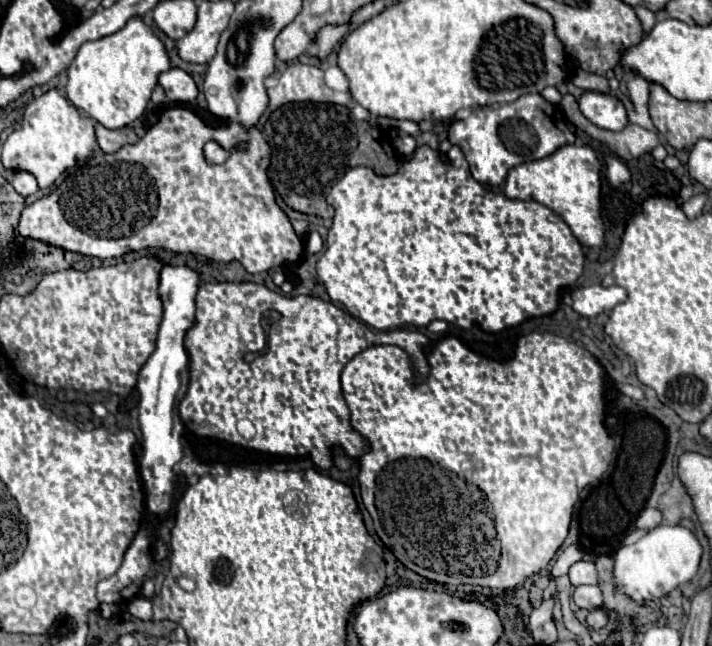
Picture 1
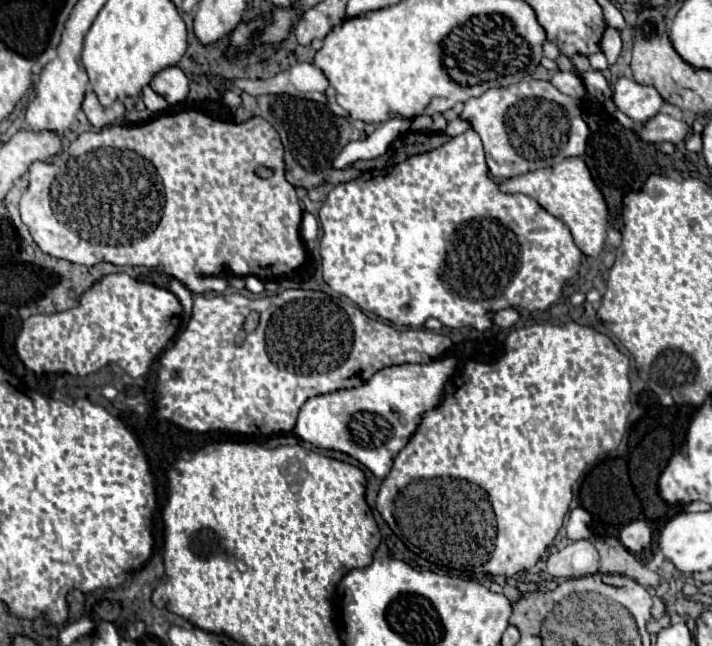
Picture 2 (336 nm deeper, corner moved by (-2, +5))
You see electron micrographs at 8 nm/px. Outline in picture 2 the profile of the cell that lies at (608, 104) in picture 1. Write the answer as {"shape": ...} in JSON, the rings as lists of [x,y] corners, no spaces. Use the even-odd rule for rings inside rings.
{"shape":[[[620,77],[614,85],[614,103],[630,119],[642,123],[652,119],[666,101],[654,87],[640,85],[628,77]]]}

